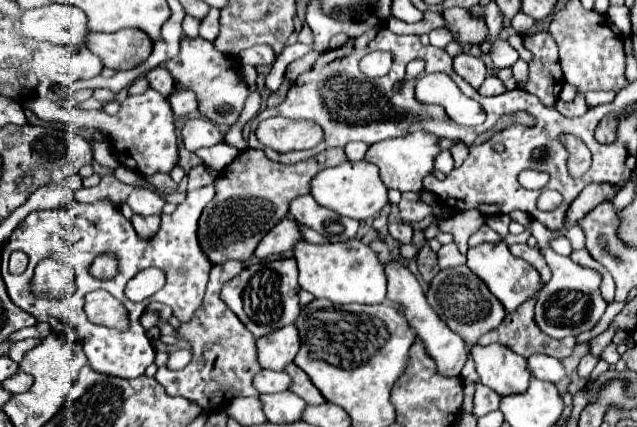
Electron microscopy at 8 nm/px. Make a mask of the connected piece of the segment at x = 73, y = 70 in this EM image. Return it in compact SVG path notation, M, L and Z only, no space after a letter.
M51 46L39 48L31 62L39 80L69 86L77 80L99 76L103 70L101 60L89 52L87 46Z

